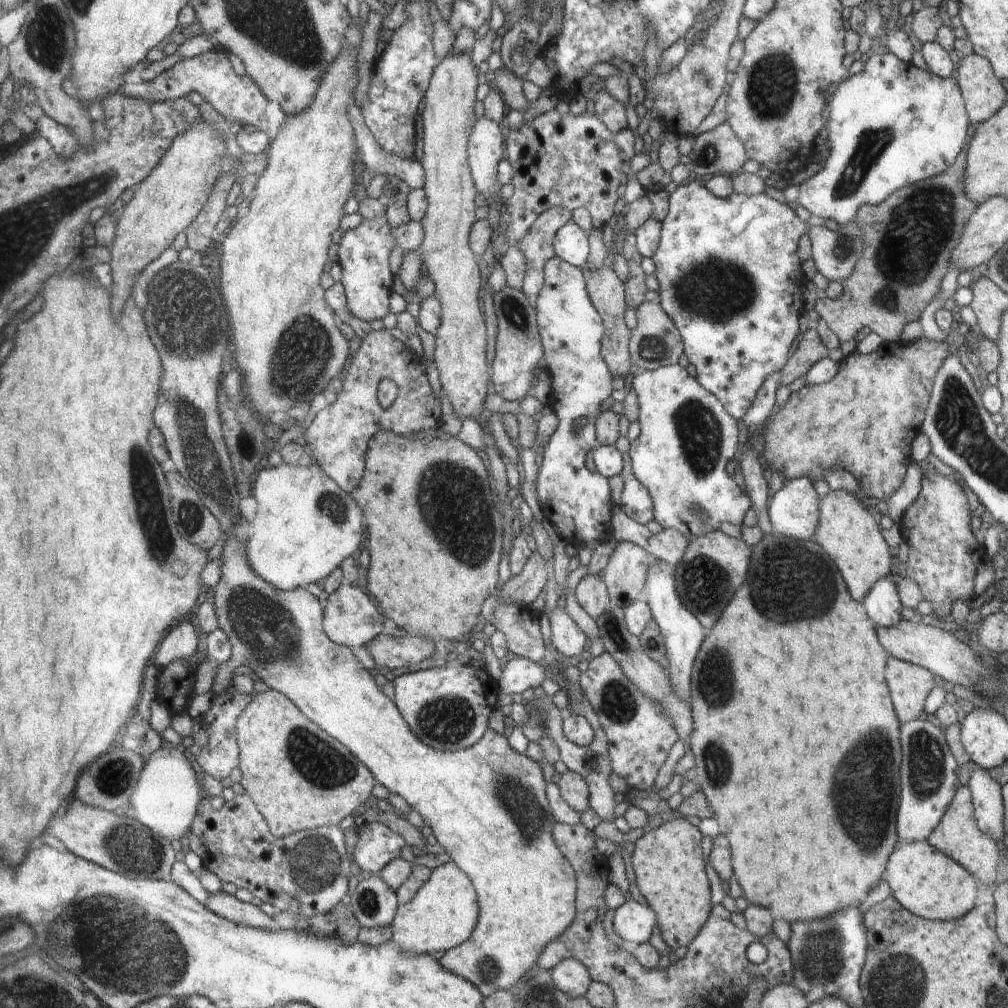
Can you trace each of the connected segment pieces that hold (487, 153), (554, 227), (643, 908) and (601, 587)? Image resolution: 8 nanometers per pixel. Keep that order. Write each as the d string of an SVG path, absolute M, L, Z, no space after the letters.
M484 116L477 118L468 141L471 173L476 188L485 196L487 208L502 187L497 177L497 166L503 159L504 135L504 126L498 126Z
M554 206L534 221L526 236L517 242L524 255L528 274L520 289L527 295L534 308L543 287L544 265L548 259L555 256L553 238L558 229L570 220L572 220L571 210Z
M626 901L614 910L613 927L627 947L636 948L648 942L656 924L656 915L648 905Z
M586 575L576 586L574 594L580 608L594 620L608 606L609 592L602 577Z

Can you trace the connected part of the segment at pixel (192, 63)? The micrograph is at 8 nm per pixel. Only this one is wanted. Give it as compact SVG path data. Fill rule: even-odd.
M213 48L194 58L180 60L171 68L163 70L151 81L137 84L124 83L121 93L137 99L163 103L167 100L175 101L180 97L186 97L193 90L198 92L204 101L208 101L212 108L231 124L238 122L242 128L254 126L258 131L264 132L268 129L264 111L268 104L267 98L248 75L238 76L238 72L234 70L225 50L219 51Z

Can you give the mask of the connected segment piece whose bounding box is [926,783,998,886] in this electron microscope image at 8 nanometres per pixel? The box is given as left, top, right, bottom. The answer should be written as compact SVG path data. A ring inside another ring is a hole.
M967 783L963 787L960 787L960 790L955 794L955 800L948 805L946 812L943 814L942 824L934 830L926 841L937 851L955 859L957 863L960 863L960 866L963 866L972 875L975 875L977 880L982 882L982 885L994 886L998 848L992 842L992 838L980 830L978 820L974 817L975 812L974 795Z

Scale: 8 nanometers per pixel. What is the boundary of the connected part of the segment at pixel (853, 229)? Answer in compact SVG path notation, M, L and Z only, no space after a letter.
M850 221L838 232L825 225L812 225L807 230L811 240L811 258L817 272L828 280L844 282L855 269L864 250L864 232Z

